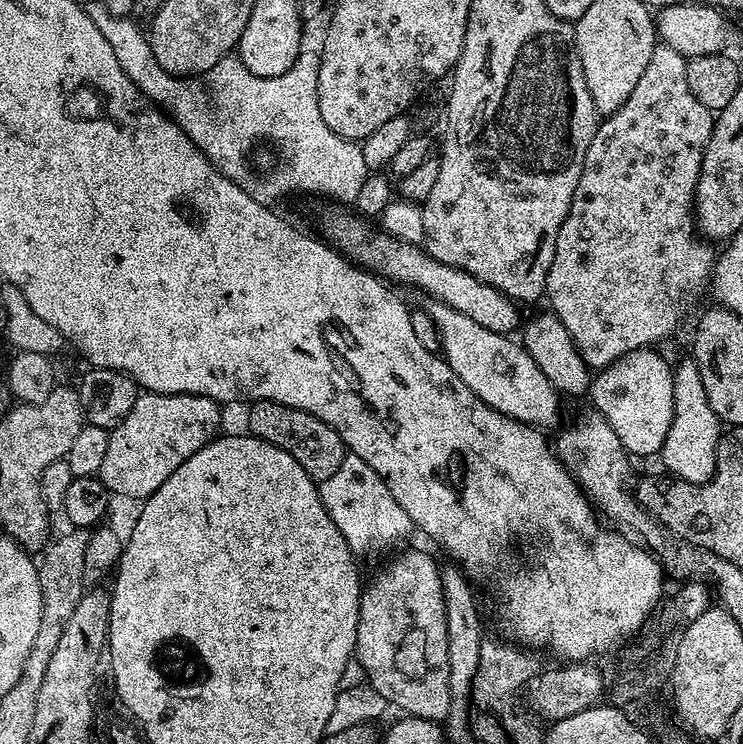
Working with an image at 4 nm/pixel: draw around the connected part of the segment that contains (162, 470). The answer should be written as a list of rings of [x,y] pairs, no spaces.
[[[141,391],[137,395],[134,406],[126,418],[122,418],[119,426],[111,429],[108,433],[110,447],[106,450],[106,459],[102,462],[99,470],[100,481],[108,487],[113,497],[129,496],[137,502],[152,496],[186,462],[195,452],[202,450],[210,440],[215,440],[220,428],[220,408],[217,401],[205,396],[195,396],[189,392],[182,394],[158,394],[157,392]]]

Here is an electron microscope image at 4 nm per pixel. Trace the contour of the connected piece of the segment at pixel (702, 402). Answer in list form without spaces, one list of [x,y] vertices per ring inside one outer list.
[[[685,358],[679,365],[675,365],[673,374],[674,386],[674,416],[670,422],[670,434],[666,434],[666,442],[658,453],[659,459],[664,459],[664,464],[669,473],[677,480],[704,484],[714,474],[716,469],[716,447],[722,435],[722,422],[710,410],[710,402],[706,398],[706,390],[702,386],[702,374],[698,374],[695,360]]]

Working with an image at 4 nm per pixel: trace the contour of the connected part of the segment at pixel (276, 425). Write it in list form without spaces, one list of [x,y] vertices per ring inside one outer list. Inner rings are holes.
[[[258,400],[251,405],[248,412],[247,431],[259,440],[270,442],[270,446],[278,446],[278,450],[286,450],[290,458],[294,458],[310,474],[314,481],[321,482],[338,473],[346,455],[342,438],[322,418],[314,418],[314,414],[306,414],[306,410],[298,410],[294,406],[282,406],[276,400]]]

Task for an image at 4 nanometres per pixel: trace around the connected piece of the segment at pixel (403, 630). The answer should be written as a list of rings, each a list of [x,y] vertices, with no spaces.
[[[408,550],[396,557],[388,568],[363,585],[360,593],[355,659],[365,673],[366,682],[384,698],[387,705],[400,708],[405,715],[441,723],[449,714],[449,650],[446,641],[445,602],[441,592],[440,568],[424,552]]]

